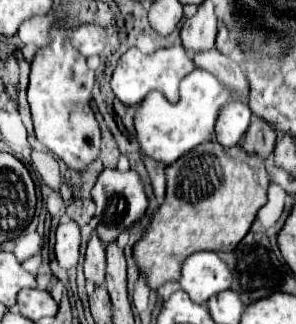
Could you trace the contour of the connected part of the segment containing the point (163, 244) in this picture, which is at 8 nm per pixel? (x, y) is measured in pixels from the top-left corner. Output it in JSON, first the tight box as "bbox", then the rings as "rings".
{"bbox":[134,140,270,290],"rings":[[[216,140],[204,142],[180,156],[166,168],[166,180],[166,200],[134,246],[138,270],[144,270],[152,290],[168,280],[178,280],[182,262],[194,252],[234,250],[250,230],[256,212],[266,204],[266,190],[270,186],[260,160],[254,158],[252,168],[248,162],[234,158],[230,148],[220,146]]]}

